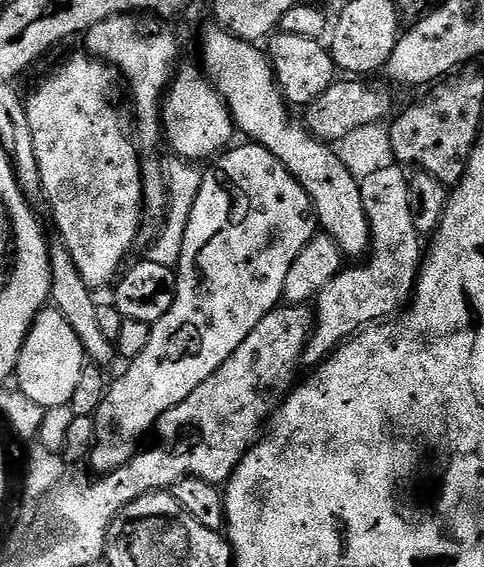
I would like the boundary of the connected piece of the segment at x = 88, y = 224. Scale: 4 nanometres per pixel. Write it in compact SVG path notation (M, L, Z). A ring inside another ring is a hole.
M93 55L74 56L71 60L66 60L34 93L25 101L28 118L28 125L32 130L32 142L35 143L36 162L39 163L39 174L42 179L41 191L44 196L50 199L50 204L54 207L54 220L58 223L58 232L62 235L61 243L70 253L72 262L76 264L80 278L91 290L102 288L105 284L113 285L116 277L123 271L127 263L126 255L134 248L134 243L138 240L138 227L142 224L142 204L144 205L144 167L142 160L138 157L138 148L134 145L136 140L136 128L132 123L132 116L125 112L118 105L118 80L120 84L120 73L117 68L111 66L107 61Z

